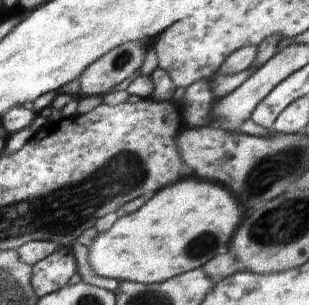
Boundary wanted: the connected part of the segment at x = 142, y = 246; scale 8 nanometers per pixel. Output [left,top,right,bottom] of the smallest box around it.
[89,179,243,283]

